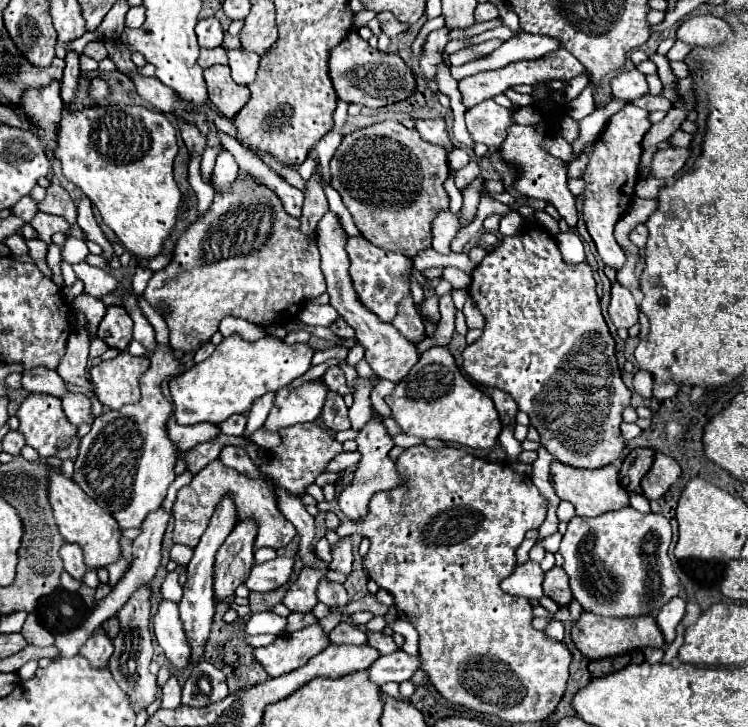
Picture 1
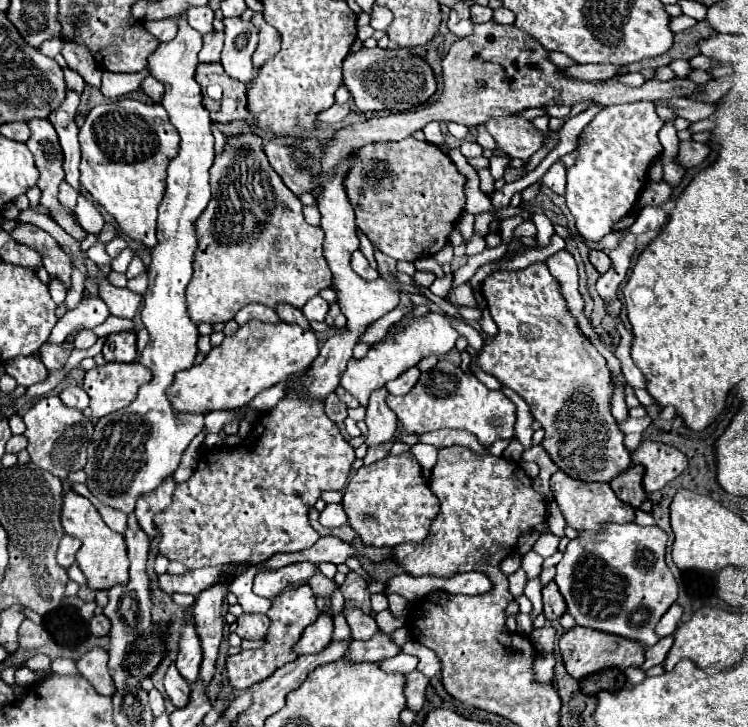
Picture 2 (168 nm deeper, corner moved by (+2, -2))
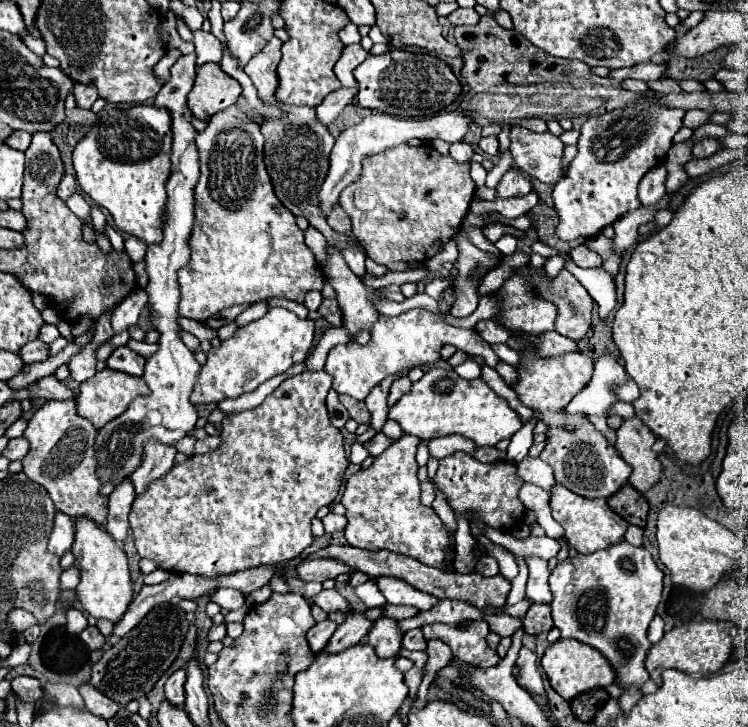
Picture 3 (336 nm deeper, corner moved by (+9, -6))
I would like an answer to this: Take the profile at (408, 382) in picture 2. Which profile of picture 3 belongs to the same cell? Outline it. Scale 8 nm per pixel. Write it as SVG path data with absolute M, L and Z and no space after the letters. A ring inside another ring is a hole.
M398 378L394 384L392 384L392 388L390 388L390 396L388 396L388 404L392 406L392 404L396 404L404 394L408 394L410 392L410 388L412 388L412 382L410 382L410 378Z

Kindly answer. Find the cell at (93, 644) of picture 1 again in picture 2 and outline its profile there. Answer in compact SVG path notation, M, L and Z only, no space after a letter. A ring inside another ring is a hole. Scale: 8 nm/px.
M95 646L91 652L85 652L83 658L77 660L77 670L93 684L93 688L99 694L111 696L115 692L115 686L109 676L107 662L109 662L109 652L105 648Z

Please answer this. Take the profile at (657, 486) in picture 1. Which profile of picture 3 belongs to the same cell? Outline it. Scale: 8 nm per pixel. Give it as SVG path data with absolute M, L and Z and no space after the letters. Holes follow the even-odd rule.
M638 416L624 420L616 434L618 434L618 440L614 444L616 450L632 466L632 476L628 482L636 490L646 492L650 486L656 484L656 480L662 474L662 466L652 450L656 436L648 432L648 428Z

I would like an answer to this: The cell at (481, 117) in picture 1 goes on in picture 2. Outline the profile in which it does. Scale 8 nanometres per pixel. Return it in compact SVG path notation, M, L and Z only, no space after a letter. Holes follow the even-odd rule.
M499 116L485 124L487 132L497 142L497 150L511 156L529 160L529 156L543 146L547 134L537 132L529 120L519 116Z

